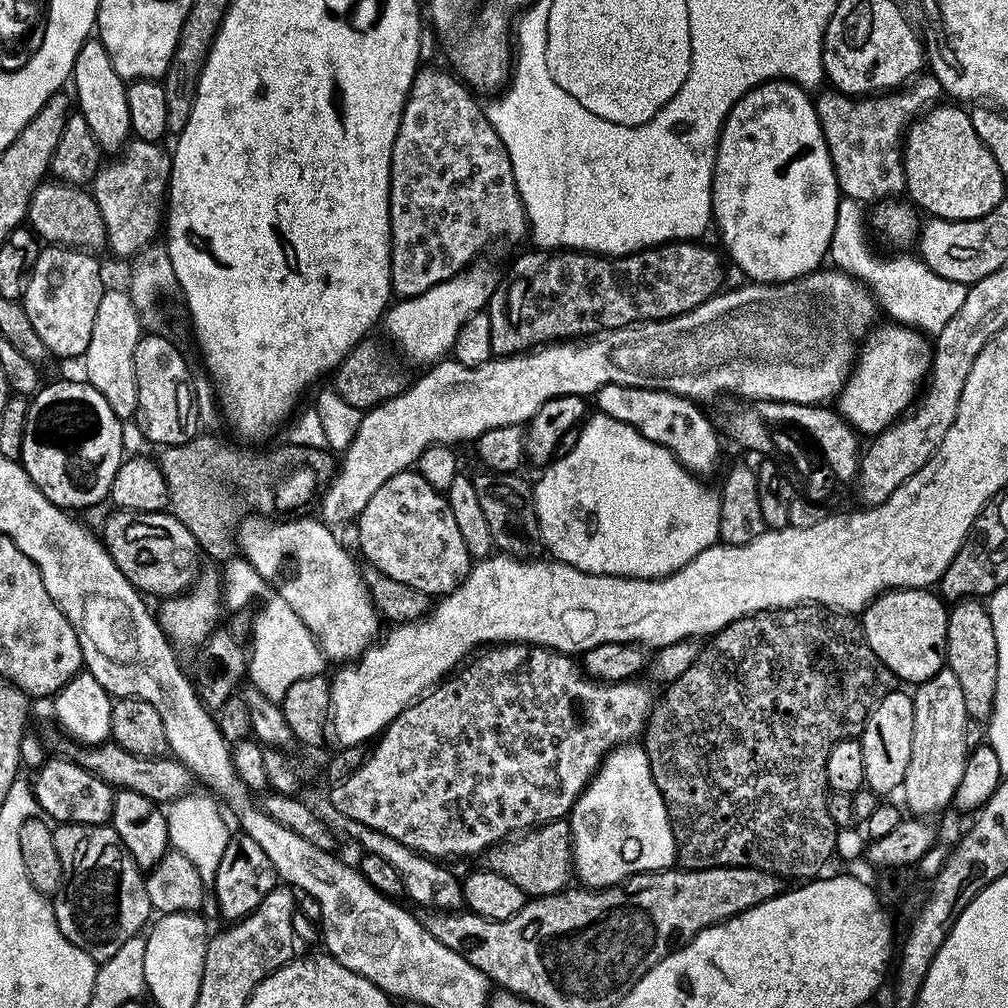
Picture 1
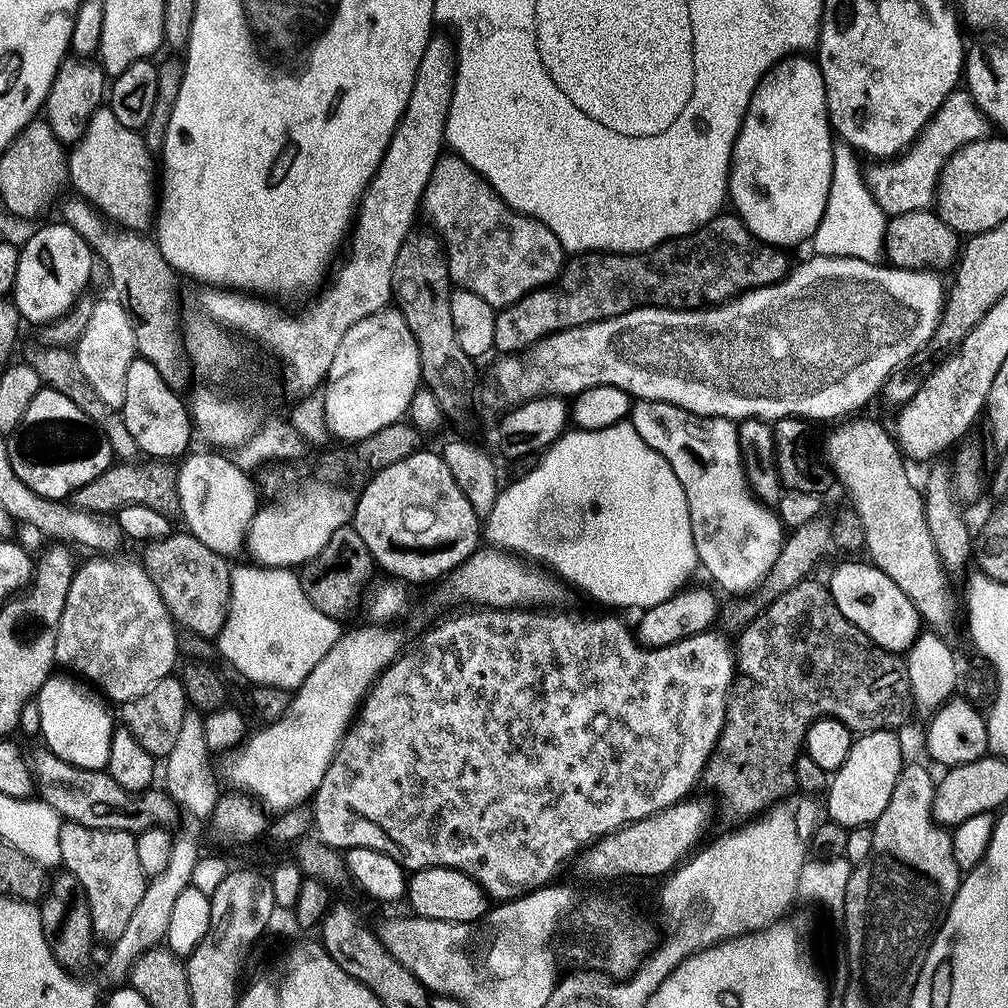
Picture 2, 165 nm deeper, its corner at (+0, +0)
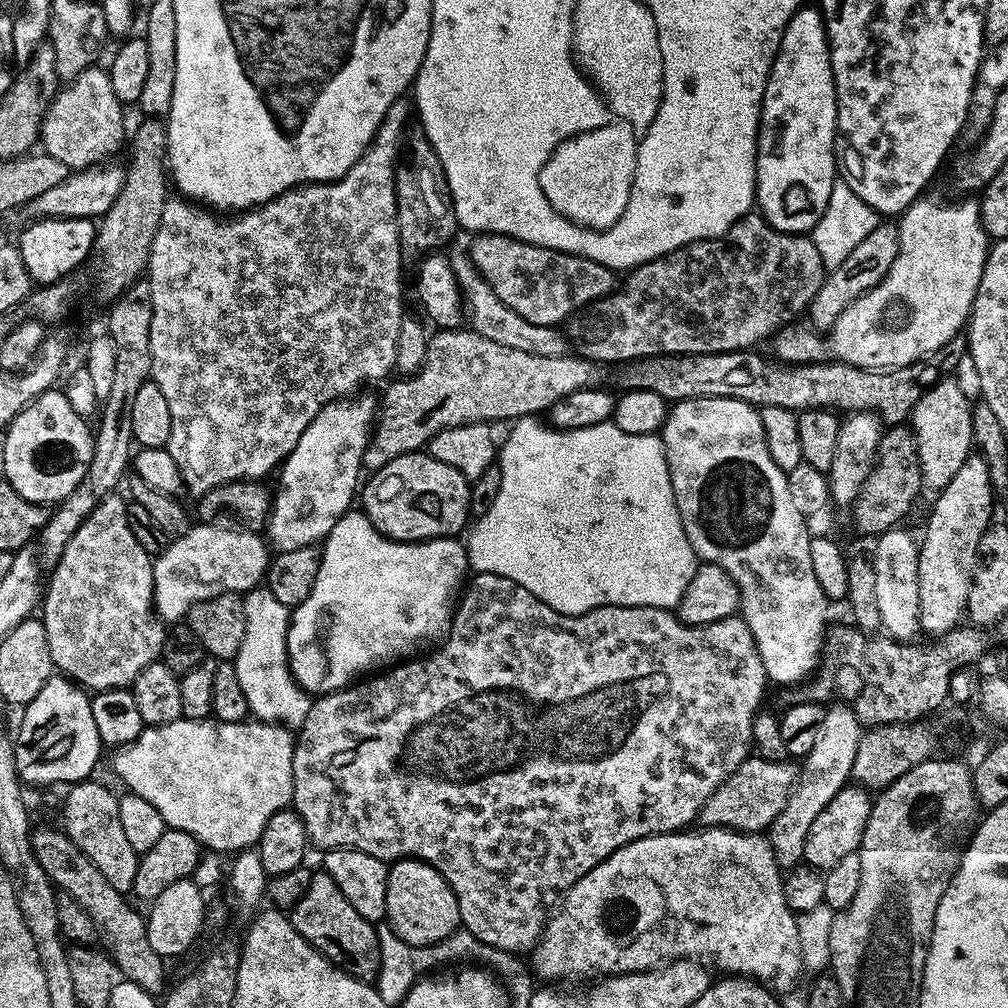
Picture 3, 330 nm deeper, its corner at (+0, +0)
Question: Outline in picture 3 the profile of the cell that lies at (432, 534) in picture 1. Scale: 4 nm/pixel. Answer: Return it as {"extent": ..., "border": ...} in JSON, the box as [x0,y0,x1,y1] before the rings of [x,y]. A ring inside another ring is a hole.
{"extent":[362,451,473,542],"border":[[[427,451],[407,452],[405,456],[394,458],[394,462],[386,462],[386,466],[371,473],[363,481],[364,505],[362,505],[362,511],[370,523],[390,540],[415,542],[417,540],[456,538],[461,535],[459,532],[464,527],[466,527],[465,529],[469,527],[468,507],[472,504],[472,488],[473,485],[461,472],[454,470],[454,466],[446,466],[446,462],[438,462],[438,458],[429,456]]]}

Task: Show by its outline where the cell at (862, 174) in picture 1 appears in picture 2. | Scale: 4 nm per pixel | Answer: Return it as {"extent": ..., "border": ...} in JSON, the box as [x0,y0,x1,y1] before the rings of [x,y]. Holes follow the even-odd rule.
{"extent":[863,91,990,218],"border":[[[968,91],[951,92],[908,151],[890,160],[869,163],[869,168],[863,169],[865,185],[884,215],[891,218],[931,209],[936,199],[940,175],[948,159],[962,150],[962,146],[985,139],[989,135],[988,128],[990,122]]]}

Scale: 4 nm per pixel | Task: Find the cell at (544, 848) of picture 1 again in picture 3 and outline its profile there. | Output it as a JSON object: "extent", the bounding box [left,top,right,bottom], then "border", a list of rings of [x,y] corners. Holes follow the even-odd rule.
{"extent":[699,756,798,834],"border":[[[750,756],[715,788],[714,794],[703,804],[699,823],[703,827],[732,828],[745,834],[758,834],[770,828],[795,789],[798,768],[793,764],[787,759],[766,760]]]}

